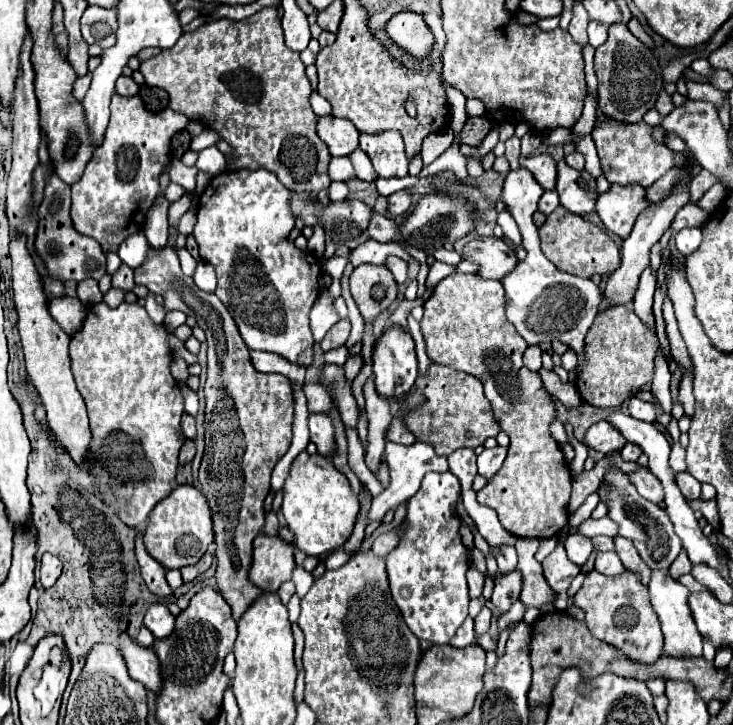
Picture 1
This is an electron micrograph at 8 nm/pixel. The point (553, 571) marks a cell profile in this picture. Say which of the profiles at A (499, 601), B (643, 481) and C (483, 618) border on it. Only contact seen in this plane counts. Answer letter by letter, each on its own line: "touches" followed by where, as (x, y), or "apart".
A: apart
B: apart
C: apart

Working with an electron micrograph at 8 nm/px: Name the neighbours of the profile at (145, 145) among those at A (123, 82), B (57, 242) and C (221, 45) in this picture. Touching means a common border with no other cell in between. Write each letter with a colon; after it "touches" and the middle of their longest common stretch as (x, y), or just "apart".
A: touches (125, 95)
B: touches (76, 229)
C: touches (178, 112)

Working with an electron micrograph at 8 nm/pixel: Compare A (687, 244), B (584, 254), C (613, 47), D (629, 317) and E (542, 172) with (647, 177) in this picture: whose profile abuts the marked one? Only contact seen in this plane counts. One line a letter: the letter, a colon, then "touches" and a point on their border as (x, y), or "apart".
A: apart
B: apart
C: touches (632, 122)
D: apart
E: apart

